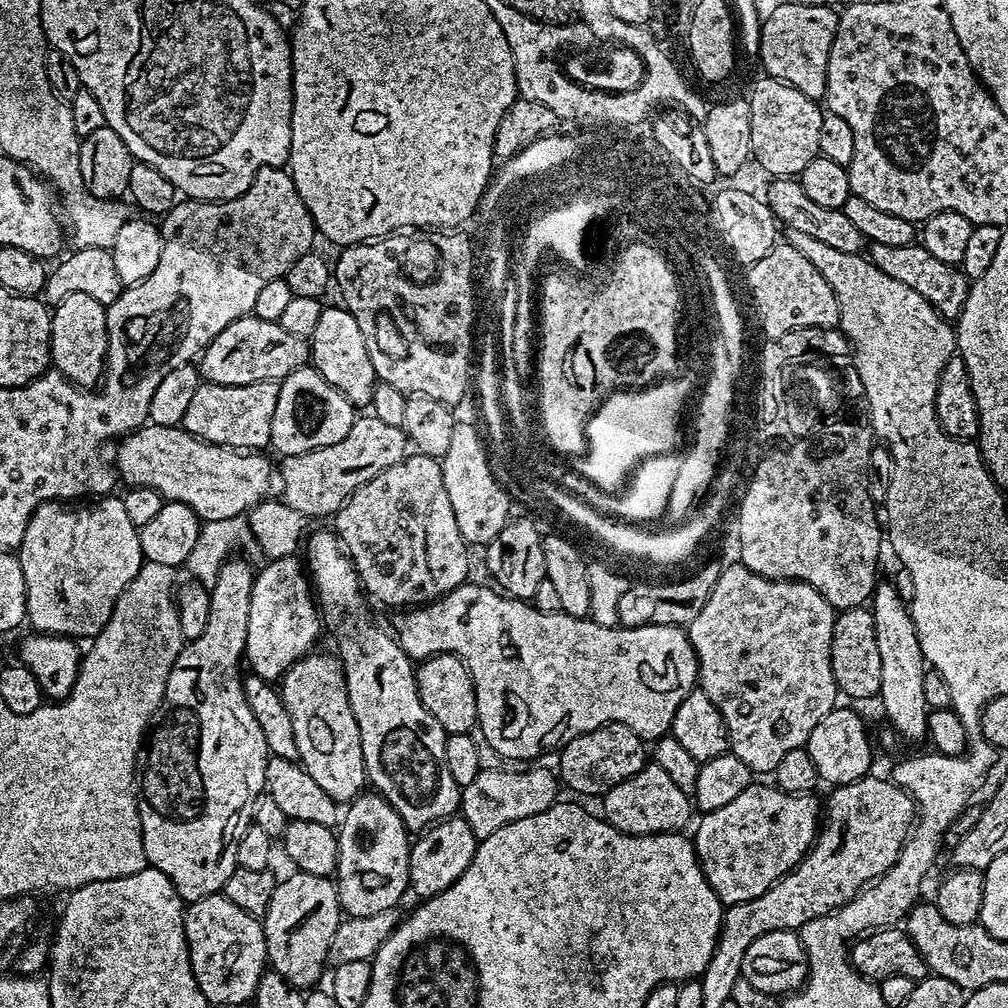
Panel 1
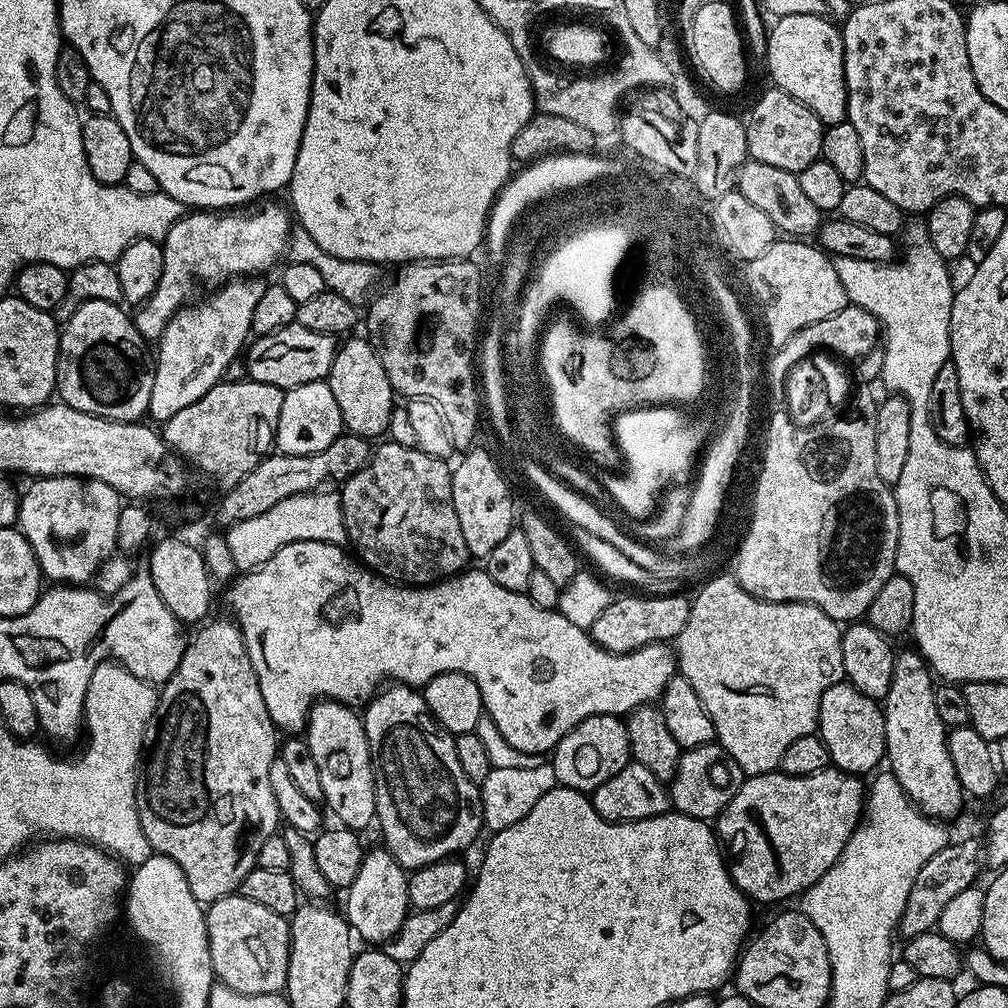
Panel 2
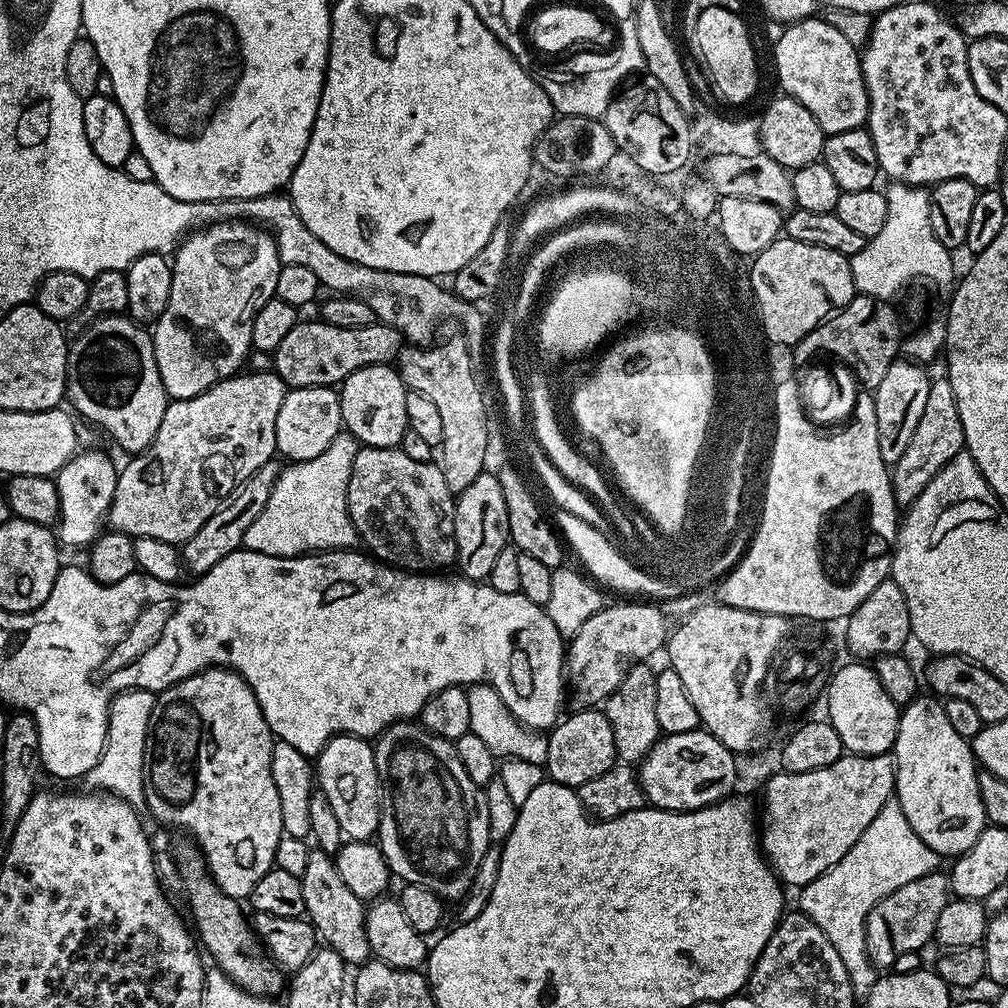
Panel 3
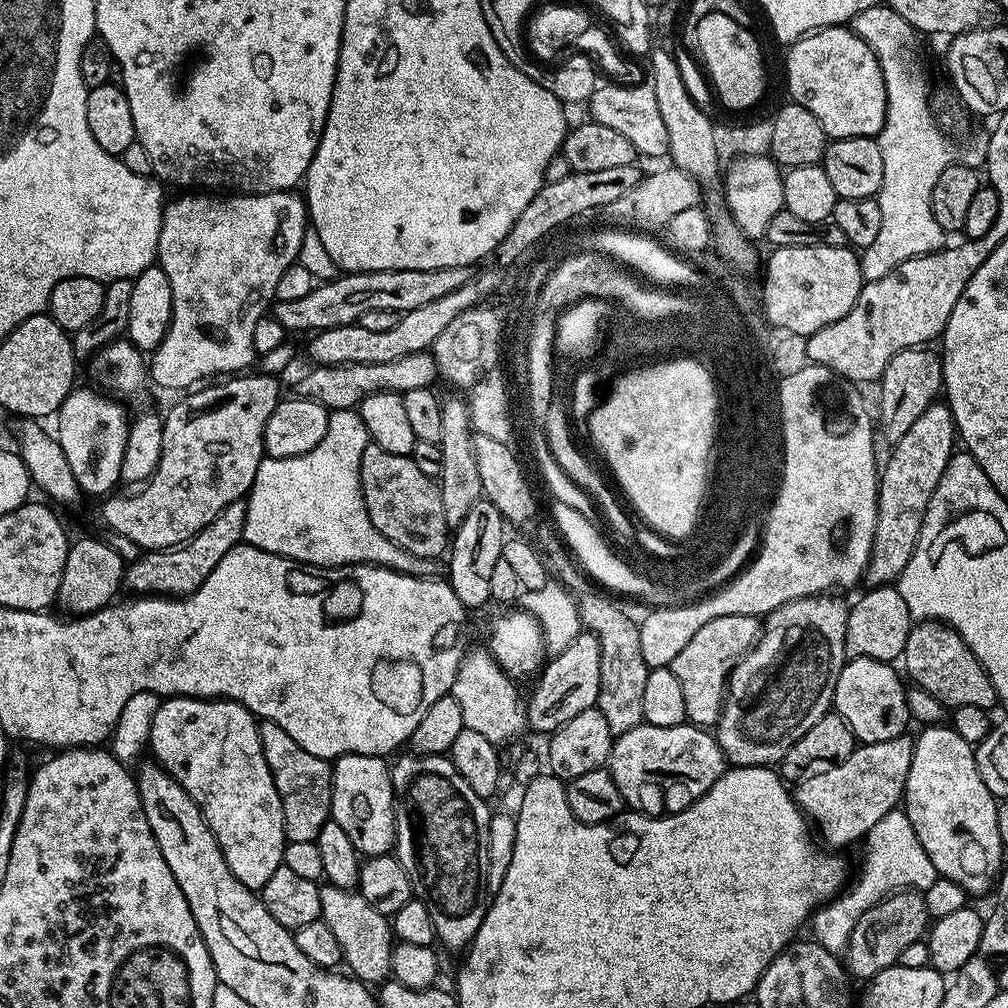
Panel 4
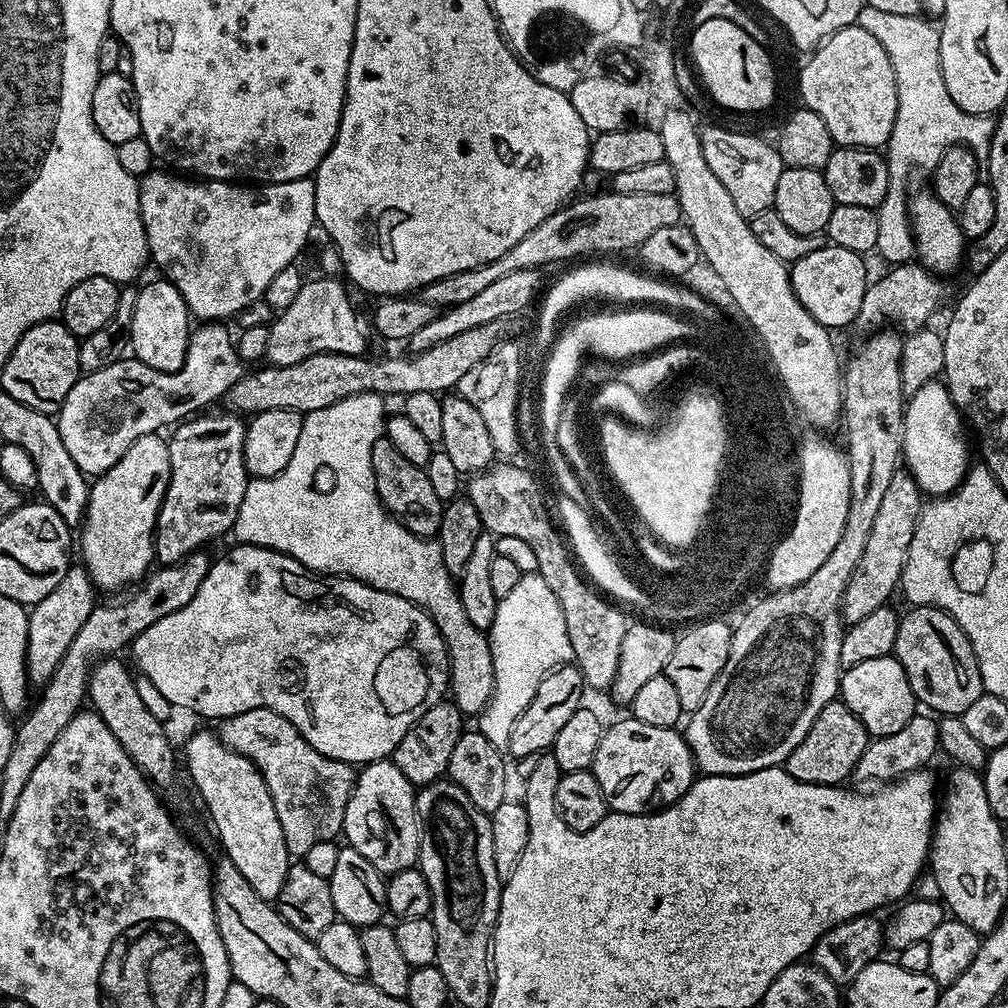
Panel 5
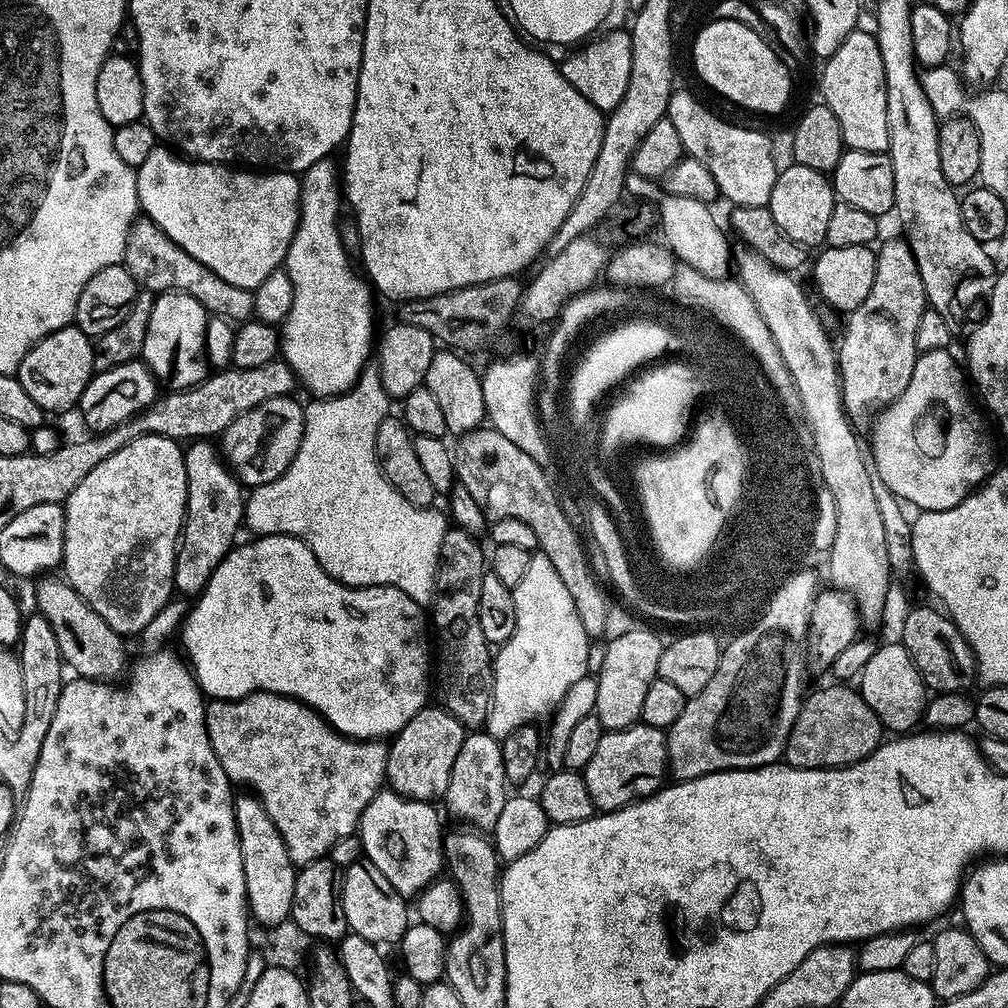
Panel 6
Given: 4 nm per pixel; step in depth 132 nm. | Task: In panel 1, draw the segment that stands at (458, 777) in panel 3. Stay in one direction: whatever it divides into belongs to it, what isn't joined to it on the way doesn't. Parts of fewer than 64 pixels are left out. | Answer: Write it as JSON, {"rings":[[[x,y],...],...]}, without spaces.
{"rings":[[[313,531],[306,540],[308,560],[306,568],[310,573],[311,583],[318,593],[318,604],[324,608],[344,608],[340,621],[333,626],[332,632],[340,643],[338,659],[344,670],[344,681],[350,698],[350,710],[354,714],[354,722],[358,722],[358,734],[362,742],[362,758],[367,783],[380,793],[394,810],[398,810],[398,818],[407,826],[409,833],[419,834],[432,827],[439,820],[447,820],[457,815],[460,807],[462,789],[454,782],[450,770],[446,766],[446,733],[442,726],[426,706],[422,706],[422,698],[418,698],[416,673],[413,661],[400,648],[400,642],[391,631],[388,632],[372,617],[368,609],[369,601],[362,591],[360,576],[356,567],[348,558],[335,531]]]}

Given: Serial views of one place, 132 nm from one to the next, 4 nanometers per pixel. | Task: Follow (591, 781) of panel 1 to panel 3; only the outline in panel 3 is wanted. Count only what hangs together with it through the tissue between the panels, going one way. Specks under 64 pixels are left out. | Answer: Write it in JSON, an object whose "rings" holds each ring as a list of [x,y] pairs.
{"rings":[[[581,708],[573,711],[571,714],[573,716],[565,715],[563,719],[547,733],[548,749],[546,750],[546,776],[553,784],[565,784],[567,788],[575,788],[578,790],[582,786],[582,782],[590,782],[590,778],[598,778],[598,774],[606,774],[606,770],[613,768],[618,761],[616,758],[616,751],[614,750],[614,730],[610,730],[610,722],[604,717],[603,711],[597,710],[596,708]]]}

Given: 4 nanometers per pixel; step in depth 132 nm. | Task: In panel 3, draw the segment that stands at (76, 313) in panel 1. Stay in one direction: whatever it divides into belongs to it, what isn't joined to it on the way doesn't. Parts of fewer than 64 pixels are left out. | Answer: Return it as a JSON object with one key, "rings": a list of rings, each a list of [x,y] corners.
{"rings":[[[127,315],[118,316],[101,316],[98,320],[93,320],[86,330],[82,330],[82,334],[78,334],[68,345],[68,365],[66,366],[66,382],[68,383],[67,391],[72,392],[88,392],[84,396],[84,401],[80,404],[80,412],[88,420],[93,420],[100,428],[105,428],[112,435],[112,440],[127,454],[139,454],[145,452],[150,446],[150,442],[154,442],[154,434],[158,434],[158,426],[162,426],[162,414],[166,414],[170,403],[168,391],[162,386],[162,378],[158,374],[158,362],[156,361],[156,351],[152,345],[152,337],[146,331],[143,332],[141,325],[137,321],[129,318]]]}

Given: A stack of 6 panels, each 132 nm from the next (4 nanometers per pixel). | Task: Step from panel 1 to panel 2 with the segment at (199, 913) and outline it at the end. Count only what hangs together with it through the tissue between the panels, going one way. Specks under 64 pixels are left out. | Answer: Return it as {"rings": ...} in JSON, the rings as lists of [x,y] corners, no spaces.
{"rings":[[[239,894],[224,896],[207,905],[208,941],[210,942],[210,962],[215,979],[238,994],[283,993],[288,987],[288,959],[290,958],[290,924],[274,910],[266,910],[258,902]]]}

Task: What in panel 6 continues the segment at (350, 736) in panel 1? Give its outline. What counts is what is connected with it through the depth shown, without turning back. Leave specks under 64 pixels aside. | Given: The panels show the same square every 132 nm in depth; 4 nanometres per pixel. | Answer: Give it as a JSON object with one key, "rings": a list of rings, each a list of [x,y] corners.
{"rings":[[[381,790],[360,816],[358,843],[363,859],[374,869],[375,875],[401,898],[412,898],[423,892],[445,867],[440,820],[432,807],[431,803],[408,801],[396,797],[391,791]]]}

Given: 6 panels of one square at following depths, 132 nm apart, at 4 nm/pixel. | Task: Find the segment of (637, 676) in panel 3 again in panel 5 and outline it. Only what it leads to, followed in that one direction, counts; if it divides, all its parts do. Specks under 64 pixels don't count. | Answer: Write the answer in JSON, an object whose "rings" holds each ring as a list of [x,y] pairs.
{"rings":[[[499,462],[493,463],[485,468],[483,472],[475,473],[469,479],[472,480],[469,484],[467,481],[466,498],[472,503],[474,510],[478,510],[481,525],[491,532],[493,537],[509,536],[510,538],[522,538],[522,542],[526,542],[534,549],[534,555],[538,557],[538,566],[540,567],[539,575],[544,577],[546,586],[550,586],[550,590],[554,590],[554,598],[558,598],[558,602],[564,611],[566,630],[570,634],[570,646],[572,647],[574,663],[580,669],[581,674],[583,674],[585,685],[589,689],[611,689],[614,678],[618,674],[618,658],[622,654],[622,638],[626,634],[629,621],[627,619],[624,620],[623,614],[614,605],[607,604],[607,602],[612,602],[605,599],[599,591],[593,590],[594,592],[591,592],[584,585],[584,582],[586,583],[585,577],[578,571],[577,565],[574,563],[561,533],[556,533],[556,530],[558,531],[557,525],[552,525],[552,520],[548,517],[548,508],[544,505],[544,492],[540,489],[539,482],[526,469],[512,464],[516,462],[500,463],[504,464],[499,464]]]}

